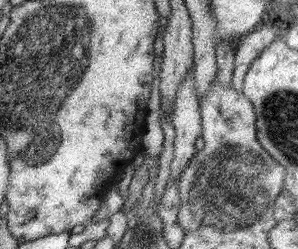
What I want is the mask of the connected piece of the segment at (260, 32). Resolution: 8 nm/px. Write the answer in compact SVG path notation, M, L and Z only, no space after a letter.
M260 23L254 31L250 31L248 35L244 35L235 42L234 45L234 69L231 77L231 85L234 91L241 93L243 77L248 66L253 59L262 51L267 45L272 43L277 34L270 23L270 27Z

